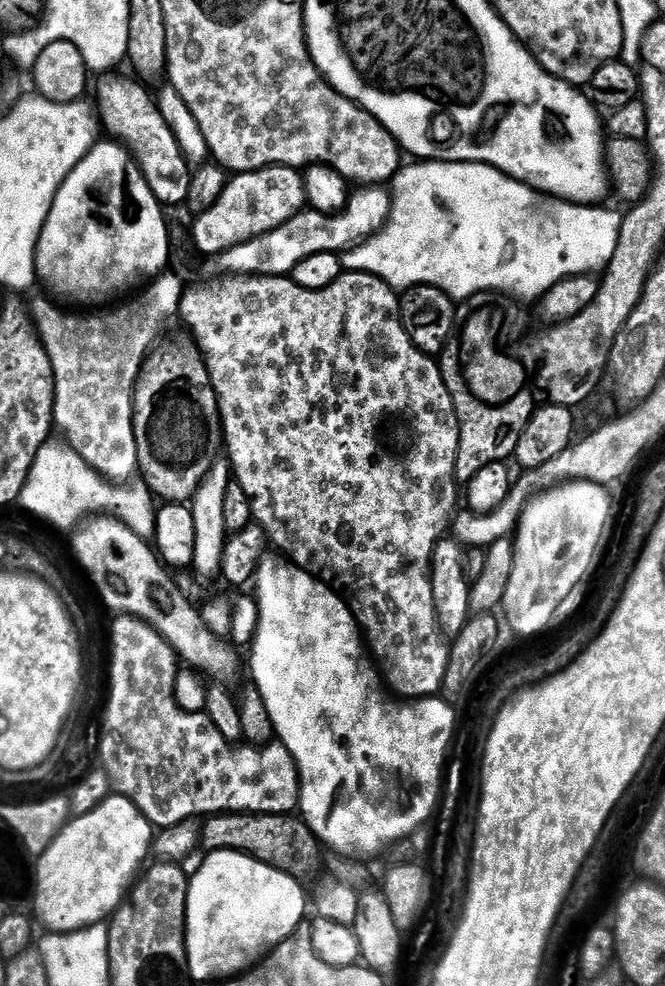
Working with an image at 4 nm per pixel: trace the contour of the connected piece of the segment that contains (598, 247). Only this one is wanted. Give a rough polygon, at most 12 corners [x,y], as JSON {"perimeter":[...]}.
{"perimeter":[[412,162],[345,251],[393,290],[543,297],[607,269],[621,213],[491,164]]}

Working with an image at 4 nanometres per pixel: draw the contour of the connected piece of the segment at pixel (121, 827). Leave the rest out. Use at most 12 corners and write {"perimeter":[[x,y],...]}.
{"perimeter":[[109,795],[69,819],[37,870],[47,927],[107,921],[153,848]]}

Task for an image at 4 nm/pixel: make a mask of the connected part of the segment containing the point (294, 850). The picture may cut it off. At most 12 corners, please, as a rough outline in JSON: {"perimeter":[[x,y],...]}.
{"perimeter":[[226,812],[205,853],[241,852],[303,877],[321,841],[296,814]]}

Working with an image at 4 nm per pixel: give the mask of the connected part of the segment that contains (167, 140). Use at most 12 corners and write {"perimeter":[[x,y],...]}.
{"perimeter":[[116,80],[102,108],[161,205],[193,169],[143,83]]}

